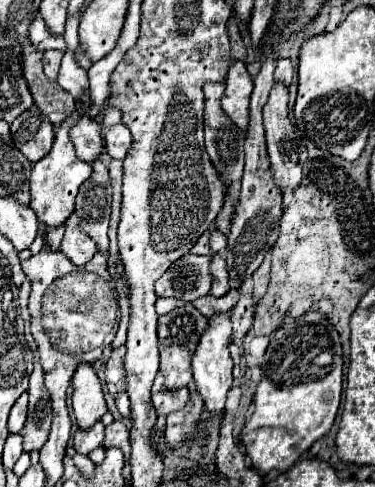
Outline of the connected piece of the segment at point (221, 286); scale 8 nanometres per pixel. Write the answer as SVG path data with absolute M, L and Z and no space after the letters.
M212 254L212 264L210 264L210 276L212 276L212 288L210 294L214 296L222 296L226 294L228 288L228 272L226 272L226 264L224 258L220 254Z

